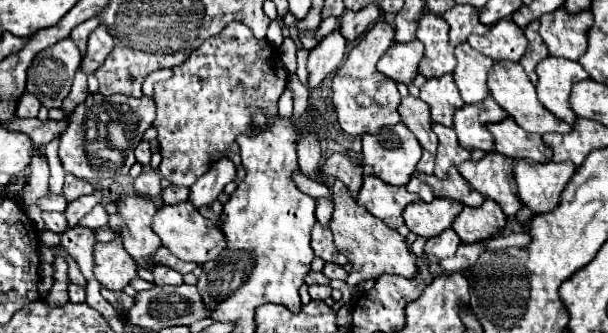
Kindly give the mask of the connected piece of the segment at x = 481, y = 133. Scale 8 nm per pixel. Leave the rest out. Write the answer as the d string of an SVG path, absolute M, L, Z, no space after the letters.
M491 96L483 98L479 106L463 104L455 110L453 130L457 132L457 140L463 148L481 148L485 152L493 150L493 136L487 130L487 122L499 122L507 118L507 112L499 108Z

